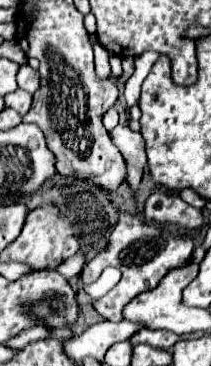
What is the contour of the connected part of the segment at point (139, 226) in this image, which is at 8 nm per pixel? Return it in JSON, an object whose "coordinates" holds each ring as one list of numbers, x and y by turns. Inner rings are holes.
{"coordinates":[[120,213,118,215,118,223,114,225,110,237,108,237,108,245,106,249,102,249,84,269,82,269,82,281,90,283,90,279,96,279,104,267,118,267,122,271,122,279,120,283,108,291,104,297,100,299,92,299,92,307,108,321,122,321,122,309,138,295,144,291,150,291,154,287,158,287,158,283,162,281,162,277,166,277,166,273,170,269,178,269,184,267,190,261,194,243,190,237,176,237,168,227,154,227,150,223,146,223,140,215,136,213]]}

